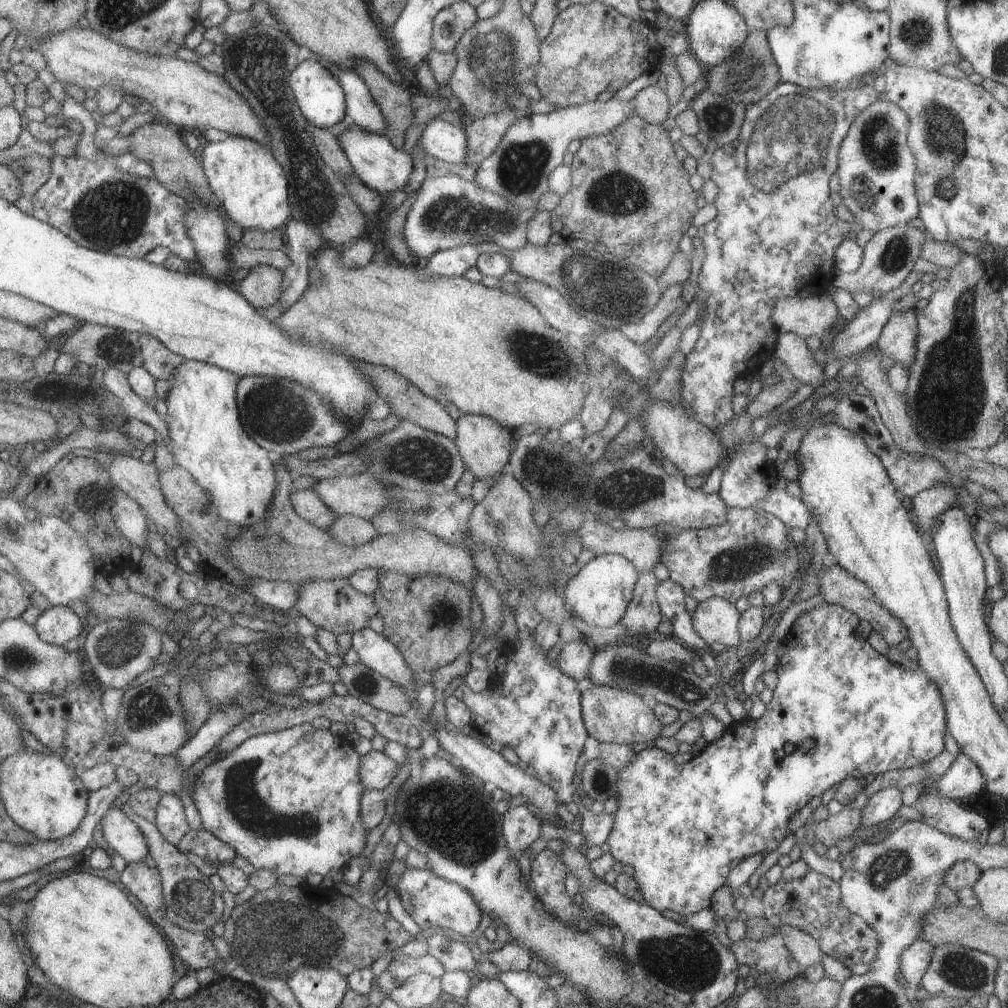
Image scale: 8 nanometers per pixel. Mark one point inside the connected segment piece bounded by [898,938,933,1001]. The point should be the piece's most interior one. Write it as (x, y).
(913, 960)

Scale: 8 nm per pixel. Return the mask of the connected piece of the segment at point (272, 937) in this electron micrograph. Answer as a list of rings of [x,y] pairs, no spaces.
[[[275,884],[264,891],[257,891],[248,900],[243,902],[236,902],[235,906],[229,914],[229,918],[224,921],[224,931],[222,938],[228,944],[228,956],[234,963],[241,968],[249,972],[255,979],[257,978],[279,978],[283,981],[286,980],[289,973],[296,971],[298,968],[307,966],[309,964],[315,967],[321,967],[322,969],[336,970],[341,976],[346,977],[351,974],[355,969],[362,969],[370,967],[379,956],[383,956],[386,952],[396,953],[412,936],[401,927],[399,922],[395,921],[388,912],[379,913],[378,911],[371,912],[371,910],[354,902],[349,896],[343,895],[340,892],[336,892],[332,889],[322,889],[318,887],[312,887],[308,884],[300,884],[294,887],[287,885]]]

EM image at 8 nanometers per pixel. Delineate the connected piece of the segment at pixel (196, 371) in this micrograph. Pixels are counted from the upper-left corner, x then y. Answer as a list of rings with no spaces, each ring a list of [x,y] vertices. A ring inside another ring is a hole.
[[[189,359],[176,368],[172,379],[170,391],[166,392],[166,413],[163,418],[170,439],[167,447],[173,455],[174,464],[187,470],[193,480],[209,495],[221,518],[241,529],[260,523],[272,507],[276,485],[273,456],[262,449],[241,426],[235,394],[239,377],[215,365]]]

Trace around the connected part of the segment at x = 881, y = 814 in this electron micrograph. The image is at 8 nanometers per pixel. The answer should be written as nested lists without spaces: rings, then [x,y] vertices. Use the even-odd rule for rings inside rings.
[[[886,787],[870,794],[860,810],[860,826],[877,825],[891,818],[901,806],[900,789]]]

